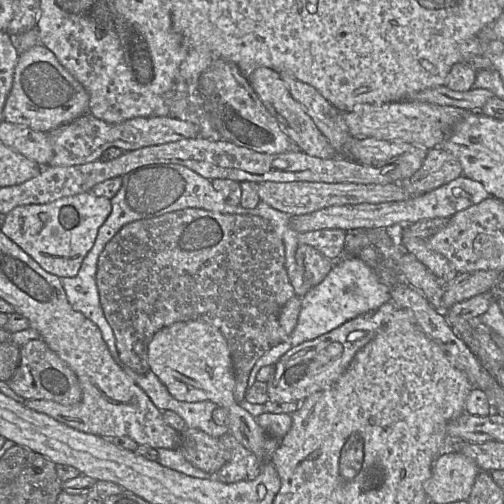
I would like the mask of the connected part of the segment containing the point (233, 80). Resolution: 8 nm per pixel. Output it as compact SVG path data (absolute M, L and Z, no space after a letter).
M224 59L215 60L199 77L198 90L211 123L223 140L256 152L279 154L296 149L282 131L273 113L260 100L238 66Z

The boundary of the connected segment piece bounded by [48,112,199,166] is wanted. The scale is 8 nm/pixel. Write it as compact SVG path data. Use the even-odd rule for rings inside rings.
M87 112L74 121L49 132L49 137L54 154L48 165L74 166L99 160L110 147L117 147L127 152L147 146L196 138L199 137L199 127L191 122L169 116L137 117L122 123L109 124Z

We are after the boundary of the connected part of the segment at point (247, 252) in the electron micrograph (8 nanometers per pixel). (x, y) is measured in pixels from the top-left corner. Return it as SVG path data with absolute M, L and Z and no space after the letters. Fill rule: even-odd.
M185 208L168 212L157 217L145 218L124 225L105 245L99 255L96 271L96 285L104 316L110 325L120 360L134 372L145 374L150 370L148 364L148 345L159 330L177 322L202 320L215 326L223 334L230 349L235 372L234 398L237 403L245 400L250 372L256 361L271 348L282 341L279 324L281 308L296 296L285 267L285 247L281 237L271 223L260 217L248 214L227 214L201 208Z

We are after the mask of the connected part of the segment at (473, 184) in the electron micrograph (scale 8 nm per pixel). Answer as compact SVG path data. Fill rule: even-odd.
M464 175L424 195L405 201L362 203L326 207L311 213L294 215L290 226L298 233L321 229L342 229L350 231L358 228L400 229L424 219L451 218L457 212L479 204L490 197L484 186Z

